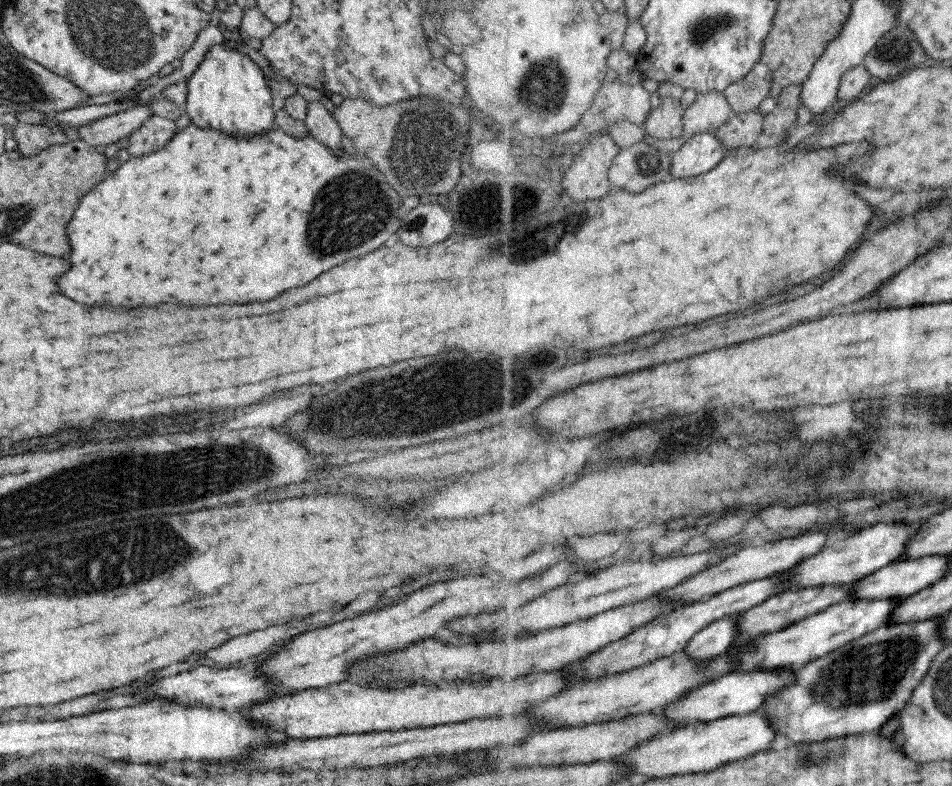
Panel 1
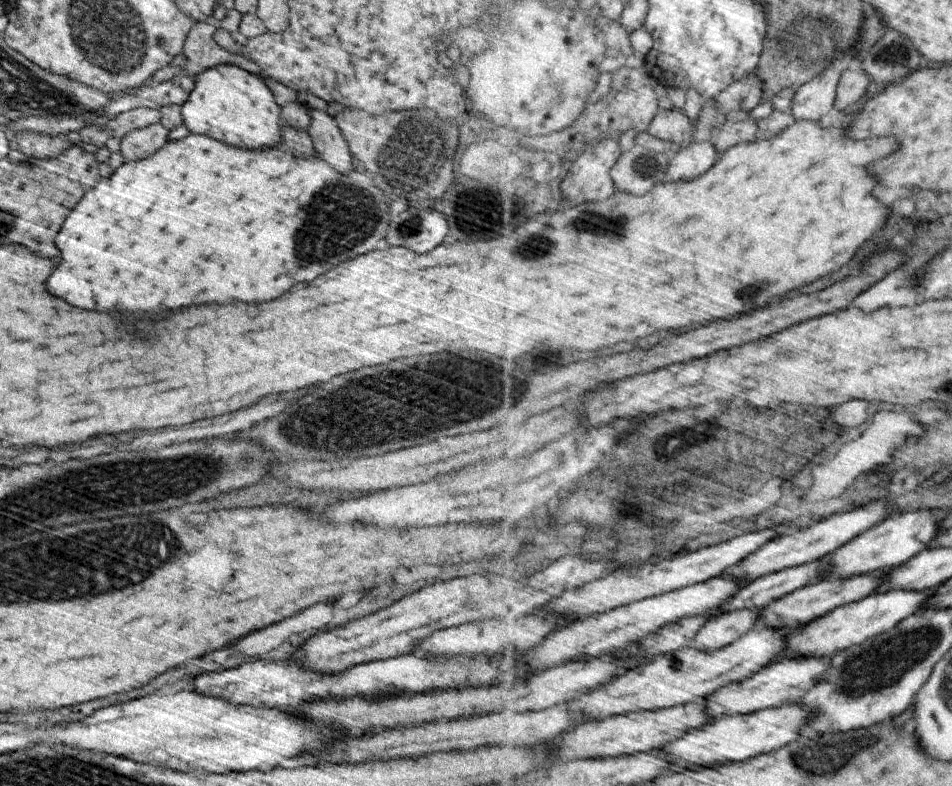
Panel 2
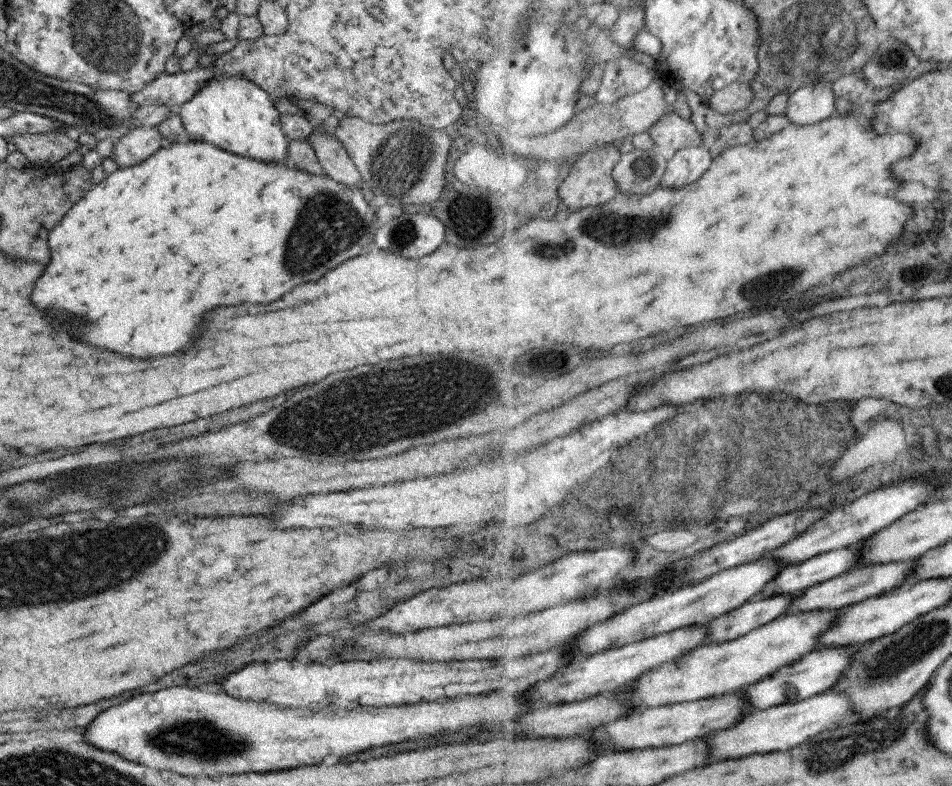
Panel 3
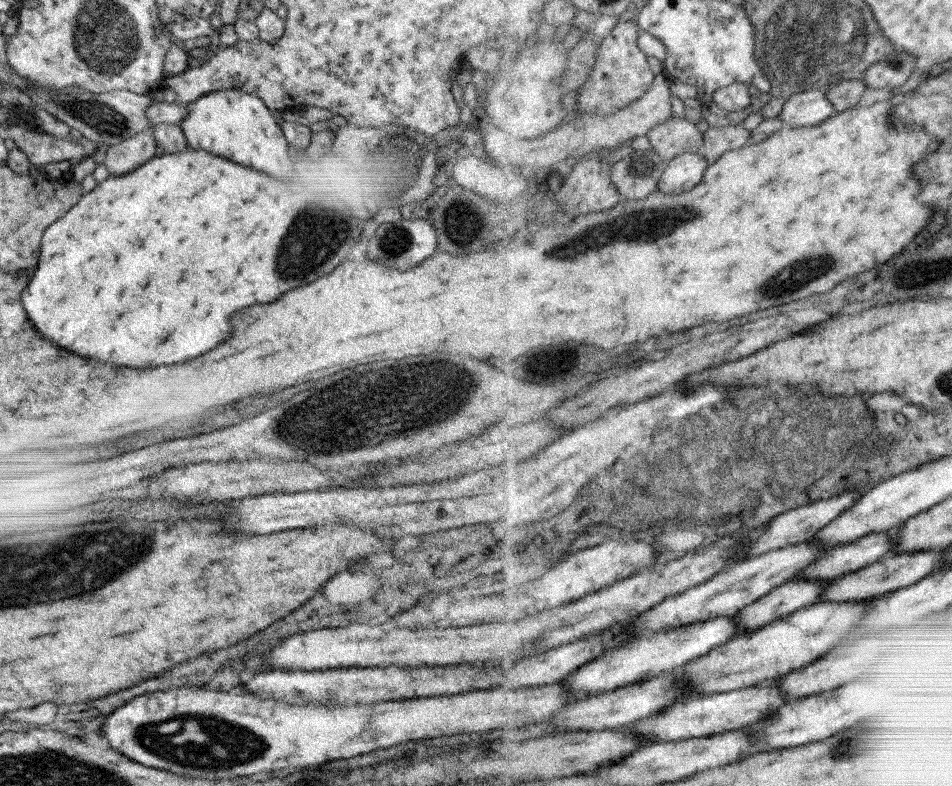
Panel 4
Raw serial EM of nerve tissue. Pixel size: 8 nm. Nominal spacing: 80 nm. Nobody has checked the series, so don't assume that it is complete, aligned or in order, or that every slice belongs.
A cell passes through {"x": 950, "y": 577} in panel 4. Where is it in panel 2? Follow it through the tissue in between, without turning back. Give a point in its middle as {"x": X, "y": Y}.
{"x": 849, "y": 626}

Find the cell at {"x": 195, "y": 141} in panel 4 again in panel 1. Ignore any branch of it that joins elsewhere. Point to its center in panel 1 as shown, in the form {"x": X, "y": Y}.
{"x": 227, "y": 92}

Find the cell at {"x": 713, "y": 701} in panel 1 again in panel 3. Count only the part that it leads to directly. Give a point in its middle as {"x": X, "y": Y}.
{"x": 816, "y": 674}

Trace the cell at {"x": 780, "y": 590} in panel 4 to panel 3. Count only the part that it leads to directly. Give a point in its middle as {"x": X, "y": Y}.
{"x": 738, "y": 624}

